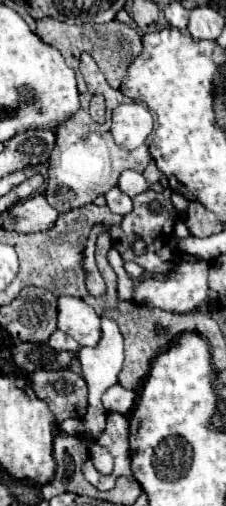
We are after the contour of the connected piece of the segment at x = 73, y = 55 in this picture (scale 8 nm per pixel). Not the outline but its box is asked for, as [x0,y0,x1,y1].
[37,17,143,89]

